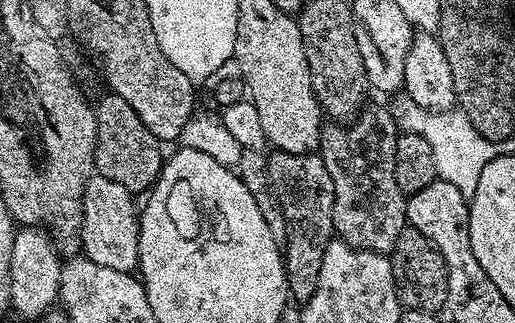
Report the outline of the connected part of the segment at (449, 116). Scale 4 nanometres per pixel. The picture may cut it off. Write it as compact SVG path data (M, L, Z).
M397 98L391 104L393 121L397 123L401 132L414 132L423 138L431 146L431 154L435 154L435 170L438 177L451 186L467 201L472 200L475 194L475 186L479 186L479 174L483 166L489 160L499 155L499 148L492 140L484 140L479 130L467 118L467 114L460 110L430 110L420 108L415 101L408 98Z

